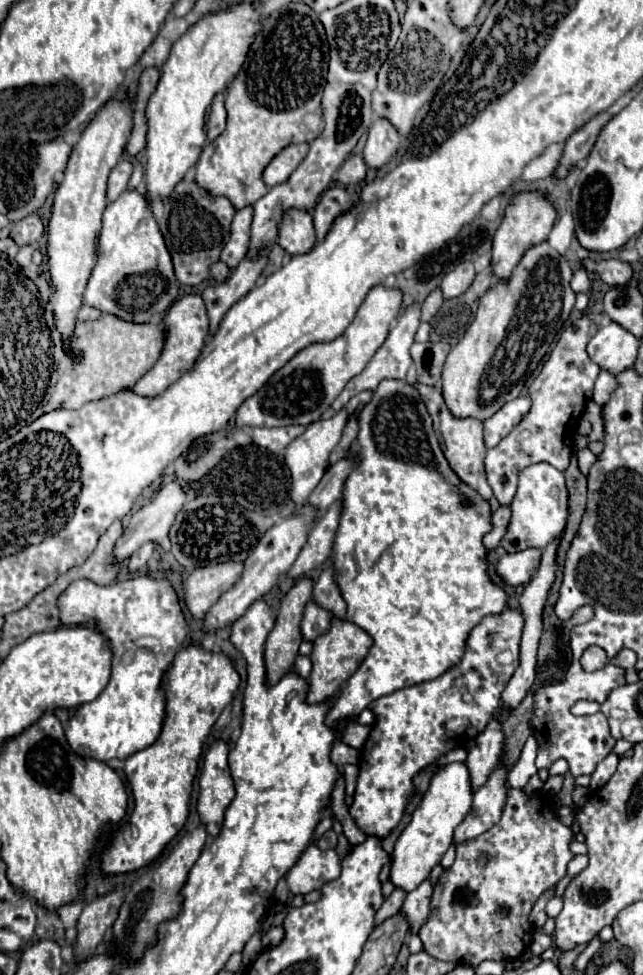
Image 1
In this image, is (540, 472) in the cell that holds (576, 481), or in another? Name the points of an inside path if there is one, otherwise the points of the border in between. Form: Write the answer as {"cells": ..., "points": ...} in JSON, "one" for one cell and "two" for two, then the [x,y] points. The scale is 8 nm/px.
{"cells":"two","points":[[562,535],[564,534],[567,519],[569,518],[570,513],[569,492],[566,486],[566,479],[563,472]]}

